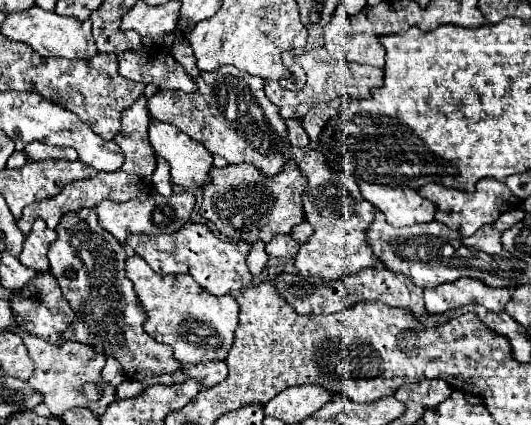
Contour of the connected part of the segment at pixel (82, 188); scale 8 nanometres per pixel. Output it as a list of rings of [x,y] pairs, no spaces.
[[[141,96],[137,102],[133,102],[131,108],[127,108],[123,112],[123,130],[115,136],[115,142],[121,146],[125,162],[121,166],[121,170],[117,172],[99,172],[95,178],[91,180],[77,180],[67,184],[61,194],[57,194],[55,198],[49,200],[41,200],[41,202],[33,202],[29,206],[25,206],[23,210],[23,218],[17,220],[17,226],[23,230],[23,234],[27,236],[31,230],[31,224],[37,218],[43,218],[47,228],[55,230],[55,226],[59,224],[61,216],[67,212],[77,212],[81,208],[95,208],[101,200],[113,200],[113,202],[127,202],[131,198],[135,198],[141,190],[145,190],[151,184],[151,174],[155,170],[155,154],[153,148],[149,146],[149,138],[147,138],[147,128],[149,128],[149,112],[147,112],[147,100],[145,96]]]

